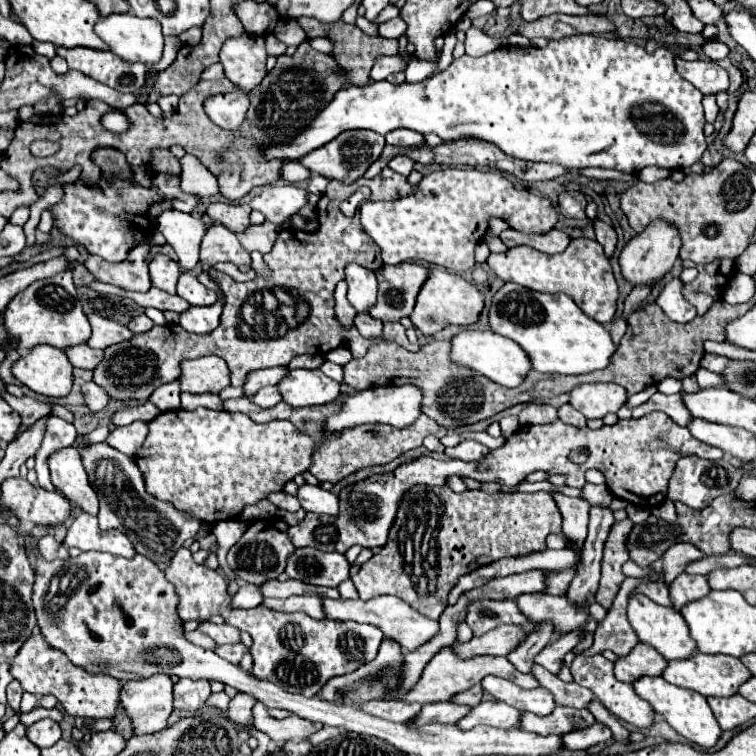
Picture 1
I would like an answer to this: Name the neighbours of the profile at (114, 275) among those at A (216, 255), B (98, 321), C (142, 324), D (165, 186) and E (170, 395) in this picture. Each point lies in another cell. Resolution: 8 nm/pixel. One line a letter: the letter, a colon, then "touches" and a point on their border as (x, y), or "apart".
A: apart
B: apart
C: apart
D: touches (113, 261)
E: apart

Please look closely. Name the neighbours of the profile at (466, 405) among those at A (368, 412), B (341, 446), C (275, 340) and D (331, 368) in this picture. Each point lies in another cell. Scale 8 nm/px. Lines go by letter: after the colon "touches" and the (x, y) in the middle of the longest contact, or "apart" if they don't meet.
A: touches (401, 384)
B: touches (435, 421)
C: touches (365, 353)
D: touches (343, 373)

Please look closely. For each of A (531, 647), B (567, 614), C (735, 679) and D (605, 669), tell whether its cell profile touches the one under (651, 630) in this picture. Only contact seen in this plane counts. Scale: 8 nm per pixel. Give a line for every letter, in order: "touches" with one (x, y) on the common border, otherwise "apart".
A: apart
B: apart
C: touches (682, 658)
D: apart

